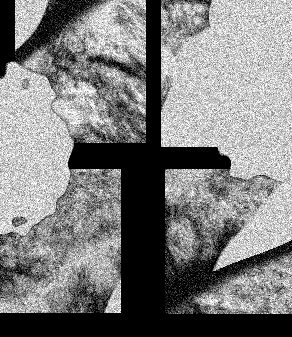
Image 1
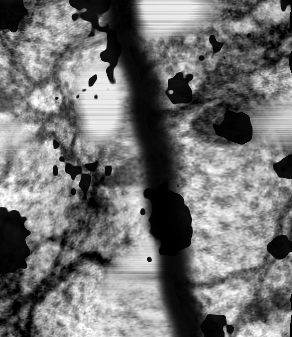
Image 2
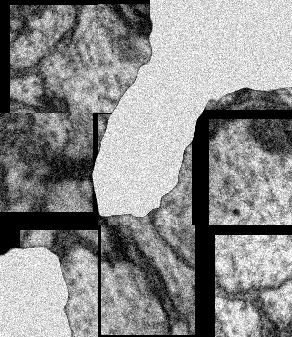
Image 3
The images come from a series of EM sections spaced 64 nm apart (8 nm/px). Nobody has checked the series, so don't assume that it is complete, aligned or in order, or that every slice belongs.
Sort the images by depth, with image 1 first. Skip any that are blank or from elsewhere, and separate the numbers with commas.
1, 2, 3

